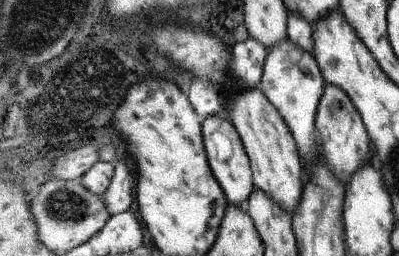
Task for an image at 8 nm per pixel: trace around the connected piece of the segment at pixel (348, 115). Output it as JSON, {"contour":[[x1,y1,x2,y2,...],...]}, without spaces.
{"contour":[[325,85,324,95,316,111,316,133,319,133,319,147,334,174,348,187,352,175,367,162,371,162,371,135,363,116,352,102,350,95,339,86]]}

